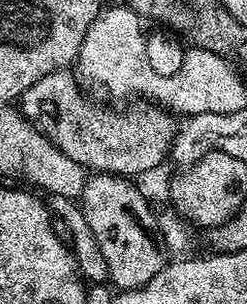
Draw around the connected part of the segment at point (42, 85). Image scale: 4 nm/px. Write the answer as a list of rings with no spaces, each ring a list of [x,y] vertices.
[[[70,70],[44,74],[40,82],[24,90],[20,111],[56,147],[64,150],[72,162],[80,162],[82,168],[95,173],[111,172],[114,176],[139,178],[171,155],[180,127],[175,113],[153,102],[138,102],[135,108],[113,112],[82,96],[81,86],[79,77]]]

